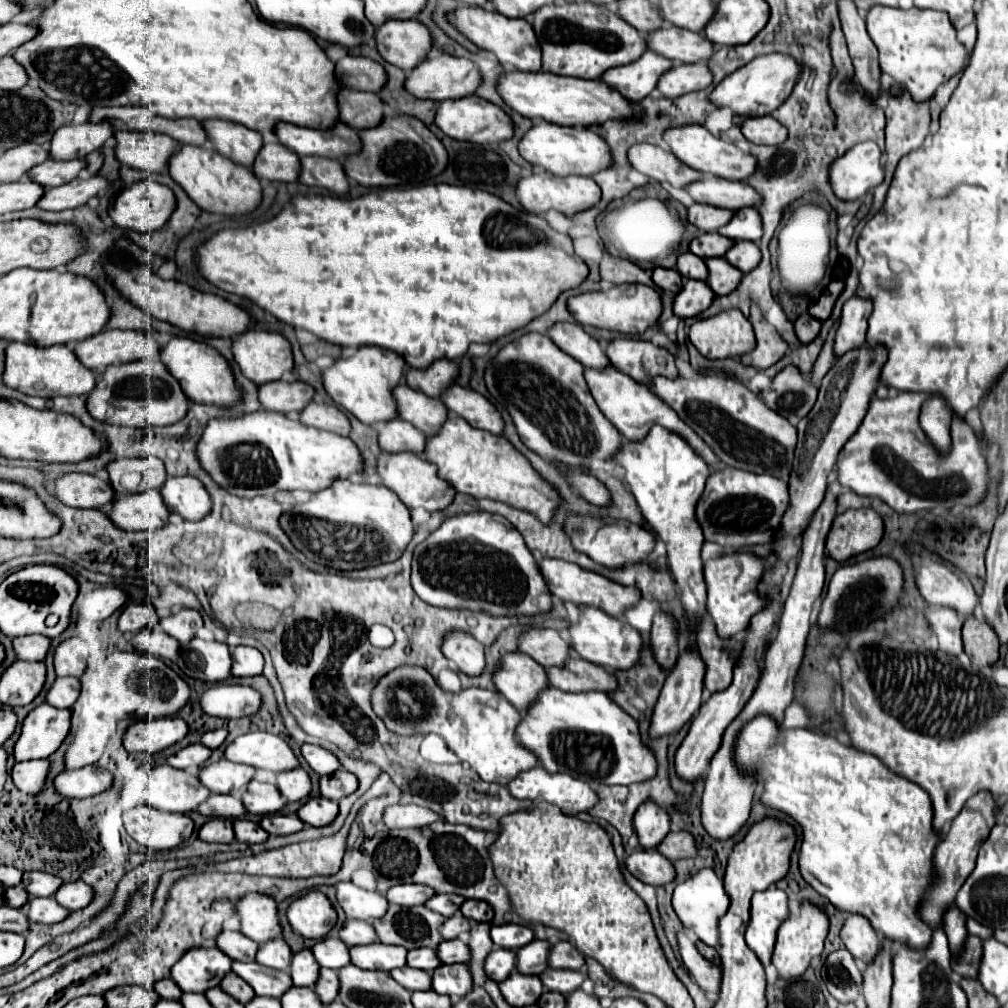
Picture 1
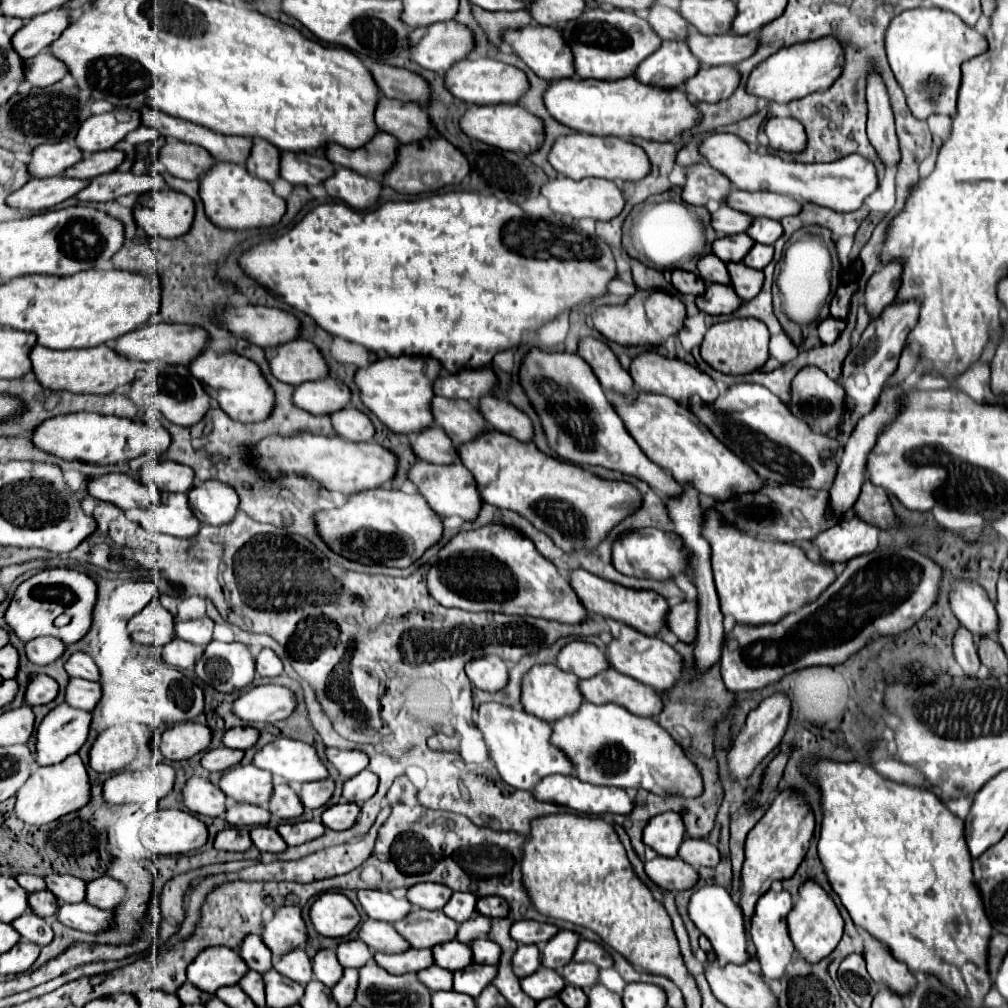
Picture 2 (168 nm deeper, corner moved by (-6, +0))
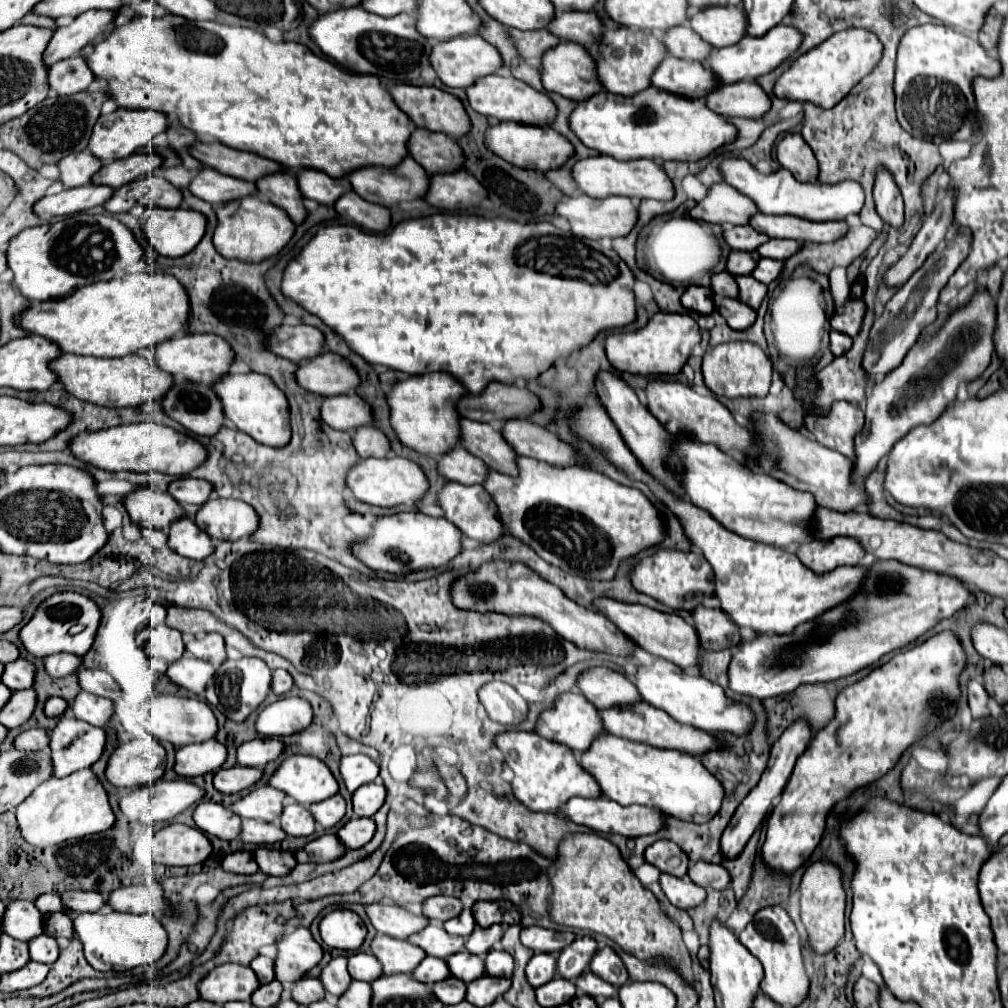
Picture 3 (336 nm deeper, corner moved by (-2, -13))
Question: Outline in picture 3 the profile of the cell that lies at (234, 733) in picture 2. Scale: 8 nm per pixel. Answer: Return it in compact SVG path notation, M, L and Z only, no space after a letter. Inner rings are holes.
M258 737L238 747L238 763L250 767L266 767L284 753L284 743L276 737Z

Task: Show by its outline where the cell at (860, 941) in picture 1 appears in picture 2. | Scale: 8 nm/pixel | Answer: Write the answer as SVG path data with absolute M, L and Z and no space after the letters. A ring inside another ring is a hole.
M876 938L864 940L864 960L868 966L870 976L880 984L882 988L890 988L896 994L908 994L912 986L916 986L914 974L908 970L904 962L898 962L890 948L878 942Z

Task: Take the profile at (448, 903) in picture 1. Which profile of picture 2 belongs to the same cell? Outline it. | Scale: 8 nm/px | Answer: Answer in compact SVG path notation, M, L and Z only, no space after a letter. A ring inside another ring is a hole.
M454 892L452 898L448 900L448 904L444 906L444 914L452 920L456 920L458 924L468 920L474 910L476 910L476 896L474 894L468 894L468 892Z

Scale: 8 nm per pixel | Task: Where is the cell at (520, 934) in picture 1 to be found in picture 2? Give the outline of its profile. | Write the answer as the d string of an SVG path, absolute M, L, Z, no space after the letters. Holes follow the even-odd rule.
M520 920L520 922L514 922L510 928L510 936L518 944L544 944L556 932L558 932L556 926L544 924L544 922L534 922L534 920Z

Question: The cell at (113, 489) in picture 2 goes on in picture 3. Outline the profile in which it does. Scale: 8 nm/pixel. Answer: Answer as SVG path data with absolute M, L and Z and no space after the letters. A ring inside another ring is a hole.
M140 487L128 493L124 505L130 519L140 527L164 531L174 523L174 519L182 519L184 515L188 515L186 509L172 499L172 495L150 487Z

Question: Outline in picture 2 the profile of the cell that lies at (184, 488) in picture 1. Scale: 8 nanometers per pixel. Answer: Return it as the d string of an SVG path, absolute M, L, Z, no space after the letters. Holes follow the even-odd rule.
M206 480L196 482L188 490L188 504L192 512L200 518L200 522L218 526L234 518L238 508L238 496L228 484L218 480Z

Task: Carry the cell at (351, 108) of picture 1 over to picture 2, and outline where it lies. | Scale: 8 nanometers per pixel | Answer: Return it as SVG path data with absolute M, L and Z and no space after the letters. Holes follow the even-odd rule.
M386 96L378 100L374 120L382 132L392 134L402 144L424 138L430 128L428 114L416 102L400 102Z

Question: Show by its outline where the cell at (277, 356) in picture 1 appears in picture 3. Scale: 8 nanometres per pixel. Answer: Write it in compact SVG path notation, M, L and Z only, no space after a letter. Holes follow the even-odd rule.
M322 353L308 359L308 363L298 367L296 379L304 389L322 397L334 397L360 387L356 367L336 353Z

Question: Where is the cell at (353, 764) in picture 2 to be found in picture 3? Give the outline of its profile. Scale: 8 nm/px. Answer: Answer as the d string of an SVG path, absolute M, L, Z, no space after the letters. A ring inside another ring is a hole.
M350 755L350 757L342 757L340 773L348 791L354 793L360 785L376 781L380 767L368 755Z

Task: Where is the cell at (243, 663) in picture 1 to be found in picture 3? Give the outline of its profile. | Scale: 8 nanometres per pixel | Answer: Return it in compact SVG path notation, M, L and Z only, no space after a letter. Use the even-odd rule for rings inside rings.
M276 669L276 671L274 671L274 679L272 679L272 693L284 695L284 693L288 693L292 687L294 687L292 675L290 675L288 671L284 671L284 669Z

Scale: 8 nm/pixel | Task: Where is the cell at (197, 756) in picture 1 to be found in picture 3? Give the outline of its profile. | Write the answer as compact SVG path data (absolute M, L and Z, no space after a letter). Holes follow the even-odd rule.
M236 765L232 769L220 769L214 775L214 787L222 793L240 793L248 787L254 787L262 779L264 771L256 767Z

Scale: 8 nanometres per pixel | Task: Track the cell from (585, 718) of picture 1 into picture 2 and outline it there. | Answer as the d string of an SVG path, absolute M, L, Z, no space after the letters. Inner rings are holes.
M582 700L576 714L568 714L552 724L550 742L558 746L574 766L574 774L582 782L644 788L656 796L694 798L702 794L702 778L698 768L684 756L672 736L652 718L636 716L618 704L592 704Z

